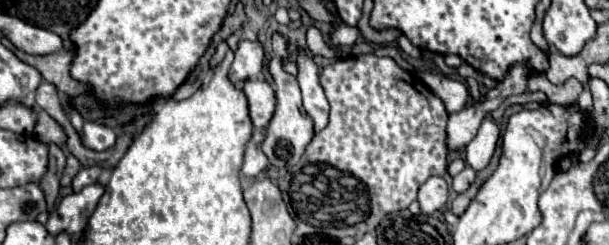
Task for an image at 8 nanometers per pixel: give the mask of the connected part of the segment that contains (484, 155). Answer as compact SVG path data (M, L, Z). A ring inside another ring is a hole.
M484 117L476 137L466 145L466 163L474 171L482 171L490 163L498 137L500 137L500 129L496 127L496 123L490 117Z

